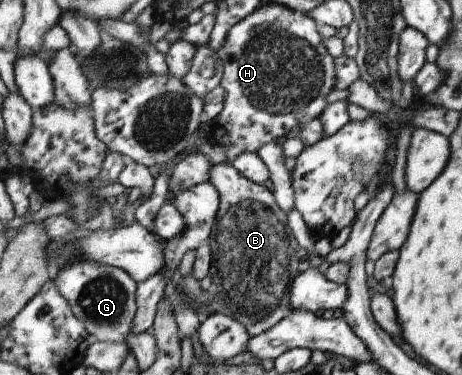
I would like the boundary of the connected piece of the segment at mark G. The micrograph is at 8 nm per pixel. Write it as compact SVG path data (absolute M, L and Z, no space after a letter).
M86 260L72 261L54 276L72 311L84 322L94 341L124 344L136 317L137 281L122 268Z

